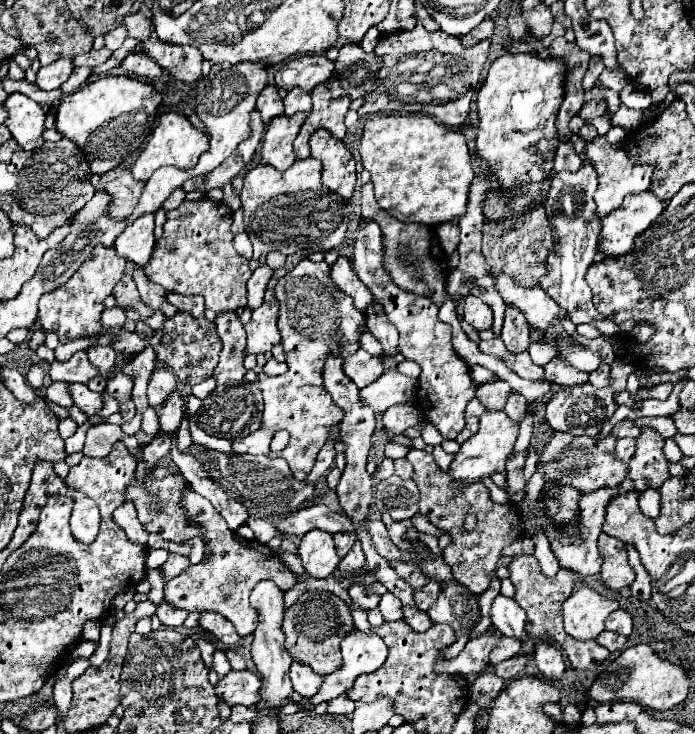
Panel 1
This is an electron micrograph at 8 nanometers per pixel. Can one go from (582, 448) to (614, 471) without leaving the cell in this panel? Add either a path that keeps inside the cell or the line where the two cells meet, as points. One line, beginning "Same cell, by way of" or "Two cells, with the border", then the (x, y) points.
Same cell, by way of (600, 457)

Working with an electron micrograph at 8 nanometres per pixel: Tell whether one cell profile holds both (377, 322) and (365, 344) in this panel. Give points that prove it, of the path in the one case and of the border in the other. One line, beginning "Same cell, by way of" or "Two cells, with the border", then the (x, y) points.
Two cells, with the border (366, 328), (373, 334), (373, 337), (381, 344), (381, 349), (383, 350), (382, 356)

